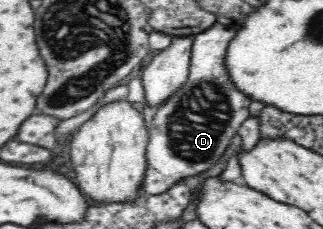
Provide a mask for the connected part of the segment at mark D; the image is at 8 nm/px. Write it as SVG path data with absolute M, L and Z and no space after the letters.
M215 23L205 32L193 37L189 76L179 90L167 98L160 107L157 107L157 112L153 117L146 146L147 168L140 192L150 195L161 194L168 191L173 185L181 183L185 177L191 178L211 168L221 158L241 124L249 118L248 108L251 99L235 87L234 82L229 79L229 71L225 65L227 46L235 34L237 34L237 30Z

